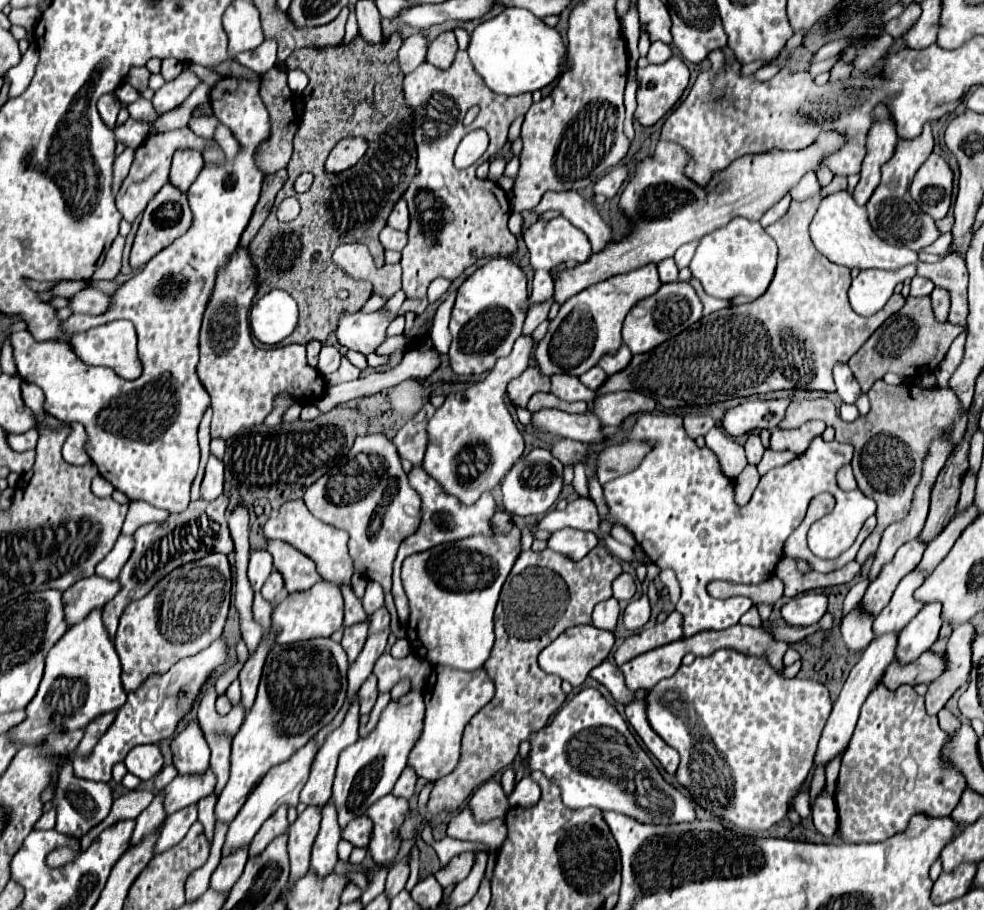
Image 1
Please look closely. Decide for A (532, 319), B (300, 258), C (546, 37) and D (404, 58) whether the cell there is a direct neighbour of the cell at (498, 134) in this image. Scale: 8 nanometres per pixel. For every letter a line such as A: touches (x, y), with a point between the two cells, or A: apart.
A: apart
B: touches (412, 134)
C: touches (485, 82)
D: touches (415, 68)

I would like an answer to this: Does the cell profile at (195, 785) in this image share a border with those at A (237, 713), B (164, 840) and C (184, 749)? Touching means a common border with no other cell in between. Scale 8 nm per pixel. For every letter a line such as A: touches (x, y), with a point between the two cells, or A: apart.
A: touches (214, 778)
B: touches (181, 808)
C: touches (194, 774)

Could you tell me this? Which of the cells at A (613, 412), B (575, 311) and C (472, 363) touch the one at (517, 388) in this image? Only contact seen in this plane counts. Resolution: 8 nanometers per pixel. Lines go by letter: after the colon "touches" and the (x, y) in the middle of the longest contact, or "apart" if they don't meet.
A: apart
B: touches (541, 372)
C: apart

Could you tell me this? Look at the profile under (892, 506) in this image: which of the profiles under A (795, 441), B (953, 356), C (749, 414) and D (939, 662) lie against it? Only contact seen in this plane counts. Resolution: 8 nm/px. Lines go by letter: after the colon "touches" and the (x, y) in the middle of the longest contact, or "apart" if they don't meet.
A: touches (804, 423)
B: touches (942, 387)
C: touches (785, 413)
D: apart

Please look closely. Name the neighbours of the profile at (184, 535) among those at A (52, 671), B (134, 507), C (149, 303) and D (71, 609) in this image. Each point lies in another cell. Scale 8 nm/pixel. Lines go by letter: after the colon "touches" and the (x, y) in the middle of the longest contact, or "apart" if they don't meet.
A: touches (105, 627)
B: touches (151, 523)
C: touches (181, 511)
D: touches (115, 594)

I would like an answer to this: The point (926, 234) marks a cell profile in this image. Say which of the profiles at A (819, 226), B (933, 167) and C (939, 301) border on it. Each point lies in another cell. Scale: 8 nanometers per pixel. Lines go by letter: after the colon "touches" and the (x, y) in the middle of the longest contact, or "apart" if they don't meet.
A: touches (881, 237)
B: touches (912, 197)
C: apart

